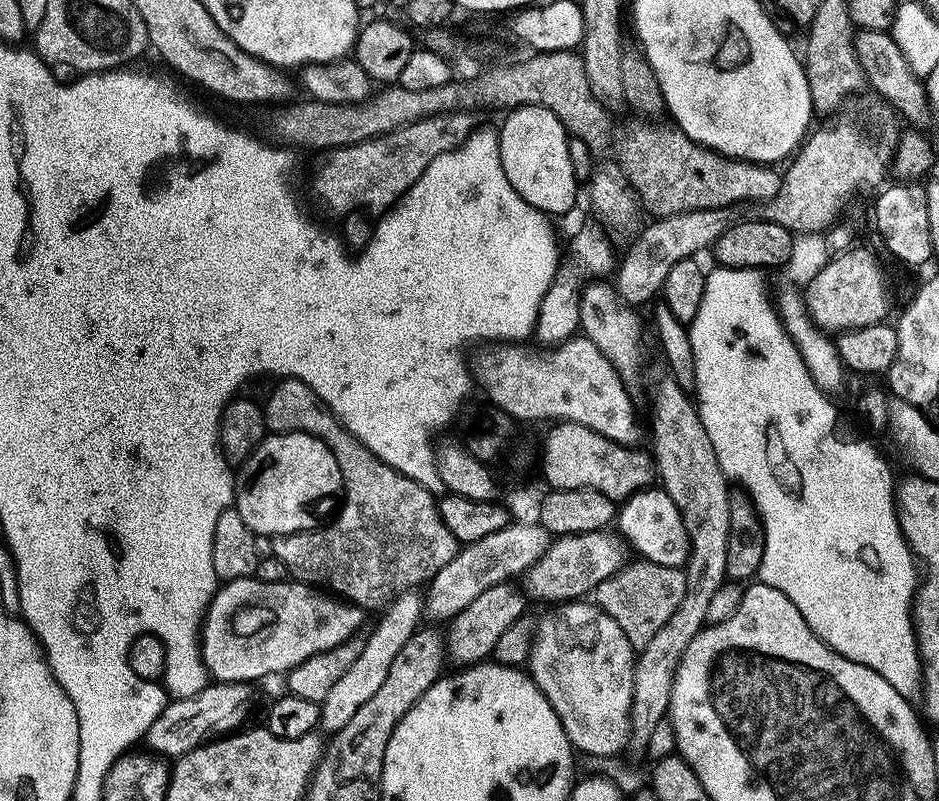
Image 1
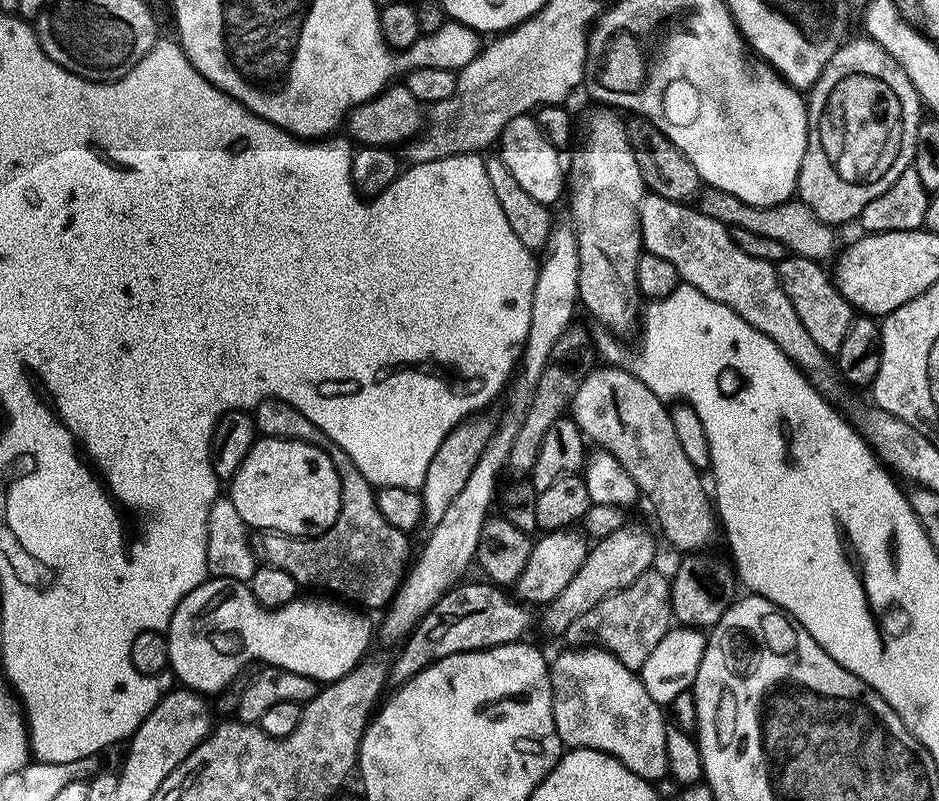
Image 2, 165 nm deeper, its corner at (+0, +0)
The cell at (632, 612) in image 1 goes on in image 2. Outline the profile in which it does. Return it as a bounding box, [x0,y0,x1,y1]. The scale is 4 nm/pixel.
[563,570,673,666]

